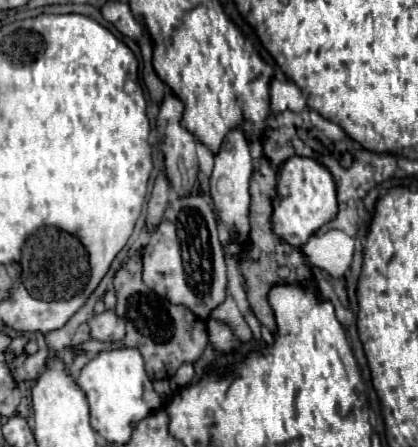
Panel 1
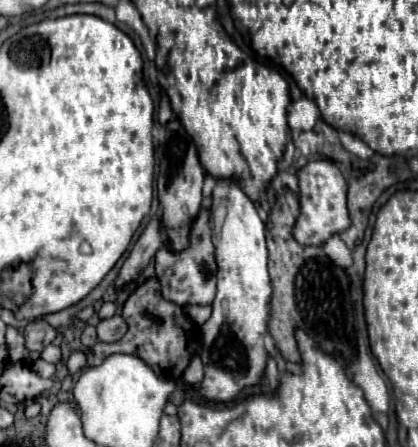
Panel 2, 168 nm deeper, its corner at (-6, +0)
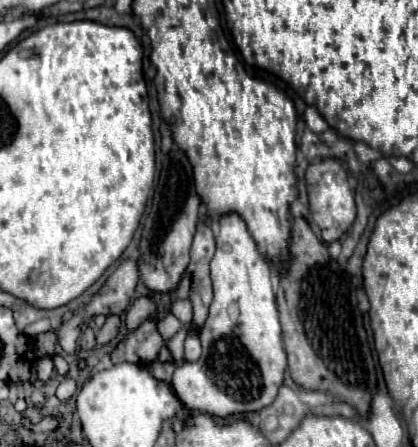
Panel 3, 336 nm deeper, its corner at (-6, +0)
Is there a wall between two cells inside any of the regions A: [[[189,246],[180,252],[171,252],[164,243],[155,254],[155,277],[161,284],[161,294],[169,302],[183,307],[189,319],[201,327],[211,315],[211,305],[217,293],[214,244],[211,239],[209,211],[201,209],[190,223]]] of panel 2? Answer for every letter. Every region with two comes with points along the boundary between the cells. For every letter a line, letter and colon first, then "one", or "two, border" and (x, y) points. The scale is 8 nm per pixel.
A: two, border (210, 305), (187, 304), (183, 307)

